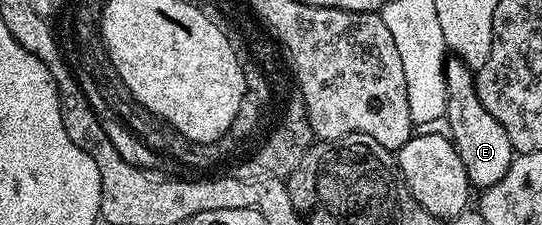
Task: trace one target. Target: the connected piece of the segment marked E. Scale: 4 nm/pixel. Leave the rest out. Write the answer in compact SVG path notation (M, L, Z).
M448 59L443 66L445 74L445 90L447 91L447 114L445 124L451 127L449 139L454 144L461 158L461 166L465 166L467 180L476 189L484 190L494 183L499 183L509 170L513 149L509 134L505 134L505 126L481 106L481 98L475 93L475 72L463 60Z

